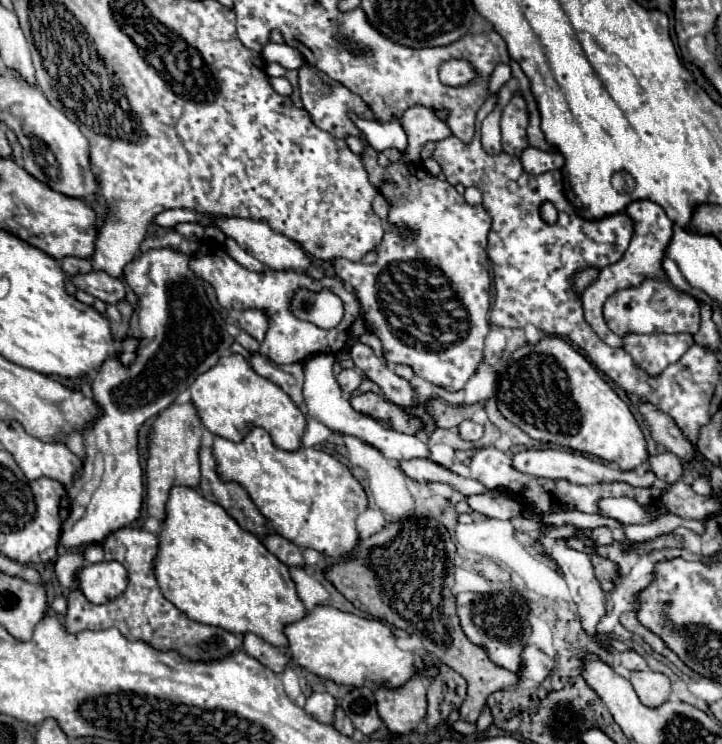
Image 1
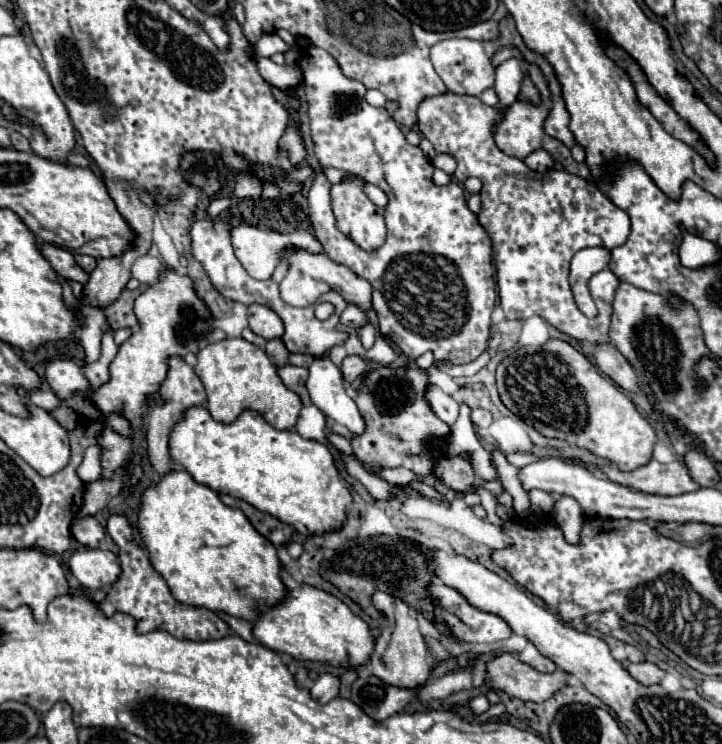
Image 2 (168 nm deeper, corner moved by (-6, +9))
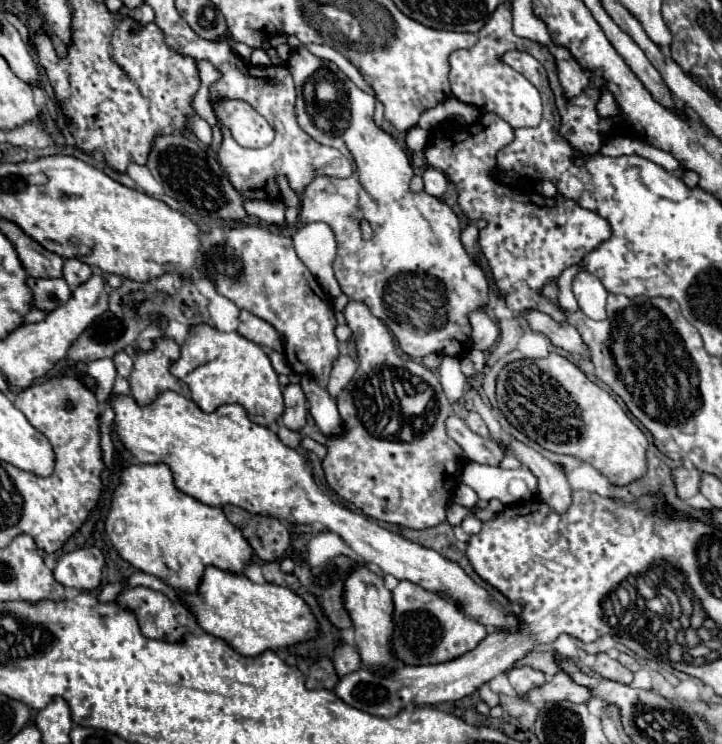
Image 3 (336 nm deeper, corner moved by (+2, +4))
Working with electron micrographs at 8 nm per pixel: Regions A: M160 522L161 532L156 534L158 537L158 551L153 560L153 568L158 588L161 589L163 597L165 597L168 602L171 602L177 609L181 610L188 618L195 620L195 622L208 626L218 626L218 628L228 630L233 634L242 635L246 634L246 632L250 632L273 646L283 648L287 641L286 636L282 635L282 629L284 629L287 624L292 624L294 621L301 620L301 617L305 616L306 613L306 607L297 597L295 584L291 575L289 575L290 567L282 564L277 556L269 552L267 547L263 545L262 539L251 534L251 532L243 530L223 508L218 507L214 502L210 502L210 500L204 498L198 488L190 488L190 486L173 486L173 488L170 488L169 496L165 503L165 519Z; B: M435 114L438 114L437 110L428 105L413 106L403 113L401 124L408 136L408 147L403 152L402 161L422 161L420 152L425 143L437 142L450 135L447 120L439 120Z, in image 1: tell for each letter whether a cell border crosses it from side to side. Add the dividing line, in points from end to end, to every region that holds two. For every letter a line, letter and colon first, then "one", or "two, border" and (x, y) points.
A: one
B: one

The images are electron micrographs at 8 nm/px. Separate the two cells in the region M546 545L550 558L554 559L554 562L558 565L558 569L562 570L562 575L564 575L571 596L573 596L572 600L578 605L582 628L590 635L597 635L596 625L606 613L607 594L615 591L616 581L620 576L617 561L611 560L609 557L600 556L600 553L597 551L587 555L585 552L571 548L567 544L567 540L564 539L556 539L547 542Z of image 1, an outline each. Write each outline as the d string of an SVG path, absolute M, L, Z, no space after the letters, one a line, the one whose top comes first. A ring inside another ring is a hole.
M556 539L547 542L546 545L548 553L550 553L550 558L554 559L554 562L558 565L558 569L562 570L562 575L564 575L571 596L573 596L572 600L578 605L582 628L590 635L597 635L596 625L599 623L600 618L606 613L608 598L607 594L602 591L597 578L595 578L590 555L571 548L571 546L567 544L567 540L564 539Z
M594 551L590 554L591 563L593 565L594 575L597 578L601 589L606 594L612 593L616 589L616 581L620 576L620 569L617 561L611 560L609 557L600 556L600 553Z

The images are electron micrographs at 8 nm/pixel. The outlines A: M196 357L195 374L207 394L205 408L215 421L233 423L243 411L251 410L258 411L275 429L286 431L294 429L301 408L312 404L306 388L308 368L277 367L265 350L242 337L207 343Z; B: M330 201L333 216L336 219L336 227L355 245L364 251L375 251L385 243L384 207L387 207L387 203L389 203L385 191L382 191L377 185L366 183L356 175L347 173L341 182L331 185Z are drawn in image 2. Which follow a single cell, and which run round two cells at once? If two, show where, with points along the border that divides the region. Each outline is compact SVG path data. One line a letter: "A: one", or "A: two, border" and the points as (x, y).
A: two, border (277, 367), (276, 372), (282, 382), (300, 398), (304, 405)
B: two, border (366, 183), (363, 186), (366, 195), (375, 204), (383, 208)

